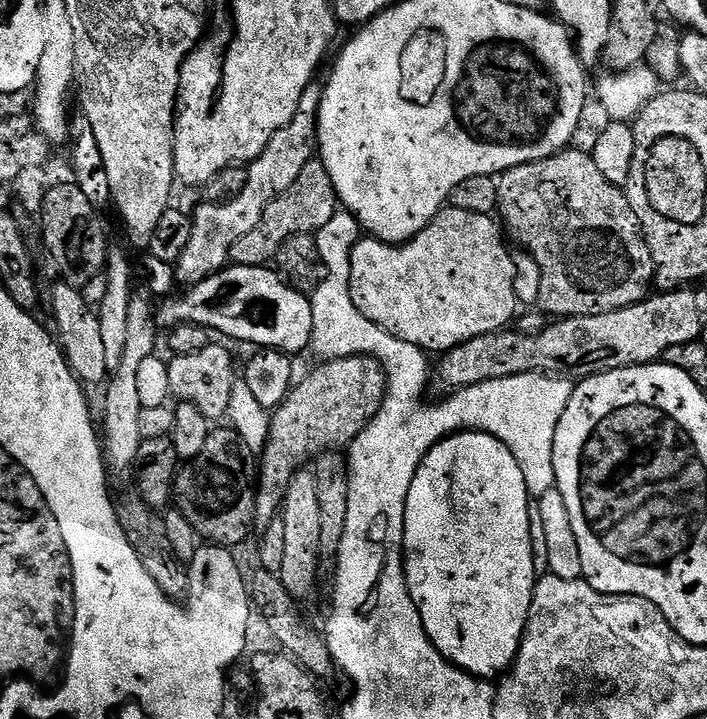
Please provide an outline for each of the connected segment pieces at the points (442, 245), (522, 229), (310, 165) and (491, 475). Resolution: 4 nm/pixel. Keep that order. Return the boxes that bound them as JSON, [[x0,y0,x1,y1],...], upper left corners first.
[[348,206,518,354],[496,146,656,317],[230,158,338,268],[404,430,538,678]]

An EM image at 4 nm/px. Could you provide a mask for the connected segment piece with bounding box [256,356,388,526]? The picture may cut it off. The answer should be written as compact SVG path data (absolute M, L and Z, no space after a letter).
M351 356L326 360L311 369L302 386L293 388L279 408L271 413L268 444L258 468L256 524L268 526L277 519L284 503L288 483L296 472L323 452L343 449L378 414L388 394L384 367L372 356Z

